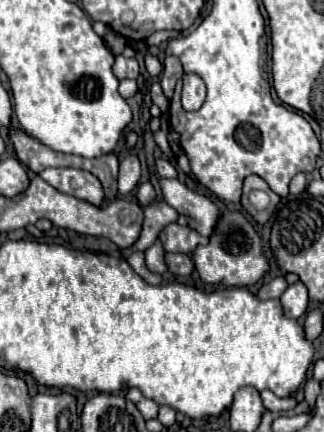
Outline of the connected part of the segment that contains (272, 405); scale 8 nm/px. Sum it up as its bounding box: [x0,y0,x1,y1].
[260,390,296,412]

